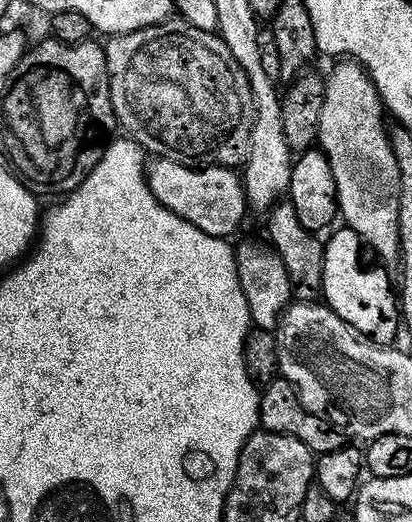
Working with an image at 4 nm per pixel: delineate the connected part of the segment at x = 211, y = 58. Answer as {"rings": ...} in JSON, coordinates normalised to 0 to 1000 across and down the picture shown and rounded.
{"rings":[[[413,33],[396,44],[379,44],[347,56],[328,56],[306,67],[272,69],[262,80],[252,84],[252,94],[260,109],[269,201],[274,203],[282,234],[286,238],[296,236],[313,249],[306,251],[311,264],[333,272],[364,299],[420,305],[427,312],[451,316],[544,316],[573,322],[592,307],[604,270],[604,243],[614,238],[609,174],[590,132],[580,132],[570,109],[561,109],[561,94],[551,94],[551,86],[536,77],[536,69],[524,59],[473,56],[464,46],[442,40],[437,34]]]}

